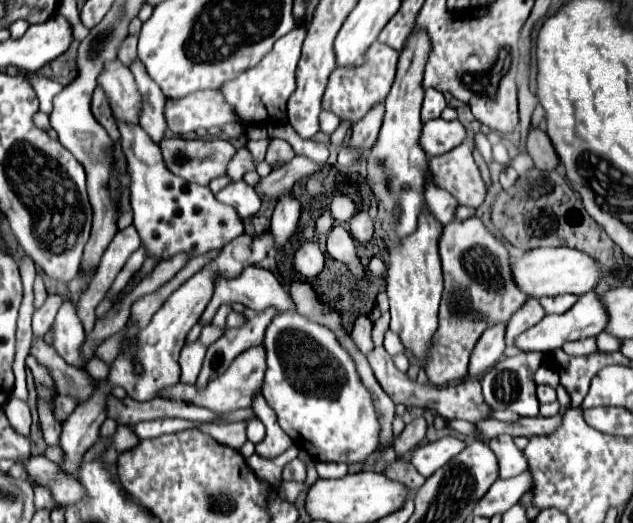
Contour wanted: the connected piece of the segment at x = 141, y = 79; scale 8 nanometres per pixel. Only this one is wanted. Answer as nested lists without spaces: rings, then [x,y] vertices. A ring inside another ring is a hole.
[[[140,61],[130,65],[130,71],[134,73],[138,89],[142,93],[140,125],[144,127],[144,131],[148,131],[148,135],[152,135],[154,143],[160,145],[160,141],[164,139],[164,133],[166,133],[166,123],[164,123],[166,97],[160,91],[160,87],[156,87],[156,83],[150,79],[150,75],[144,71],[144,65]]]

